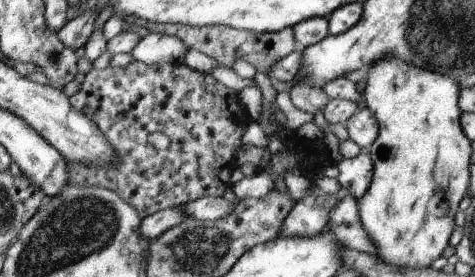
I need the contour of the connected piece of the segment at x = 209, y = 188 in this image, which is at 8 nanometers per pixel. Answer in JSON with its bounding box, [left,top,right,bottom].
[66,60,247,219]

